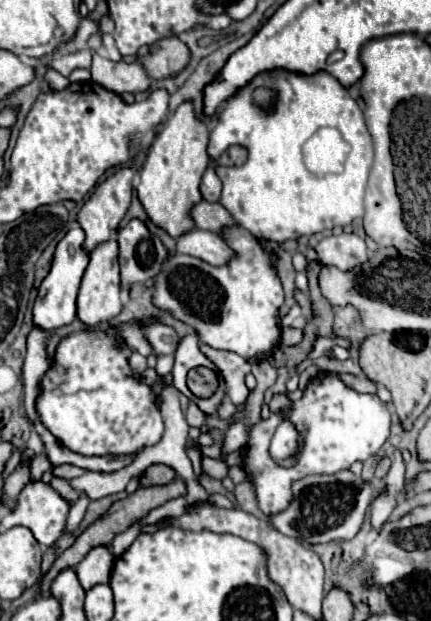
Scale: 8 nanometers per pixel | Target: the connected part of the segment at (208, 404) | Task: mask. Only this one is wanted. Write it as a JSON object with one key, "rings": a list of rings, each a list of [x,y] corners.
{"rings":[[[220,382],[220,386],[216,388],[216,392],[210,398],[198,398],[198,406],[206,414],[214,414],[218,410],[218,406],[220,406],[222,400],[224,400],[224,384]]]}

